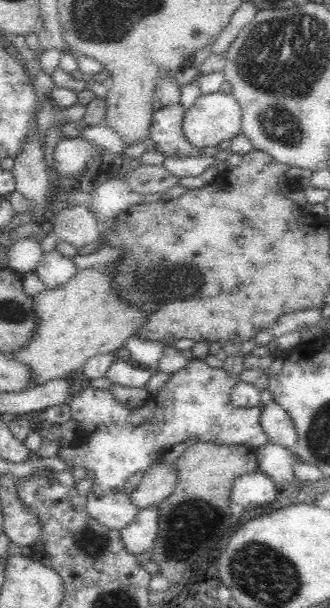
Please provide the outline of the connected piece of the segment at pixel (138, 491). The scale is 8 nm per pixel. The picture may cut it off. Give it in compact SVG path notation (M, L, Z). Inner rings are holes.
M157 459L144 470L142 481L129 495L130 504L138 510L156 507L175 490L177 471L174 463L163 463Z

